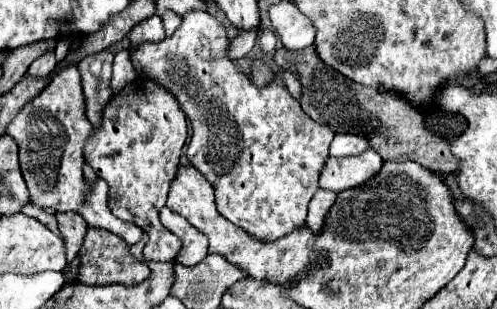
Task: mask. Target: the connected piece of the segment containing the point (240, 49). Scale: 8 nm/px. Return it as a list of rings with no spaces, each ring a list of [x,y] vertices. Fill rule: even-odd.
[[[256,29],[252,30],[237,30],[237,35],[229,41],[229,49],[227,49],[227,57],[229,59],[241,59],[243,55],[247,55],[251,49],[253,49],[253,45],[255,45],[257,35],[259,35]]]

